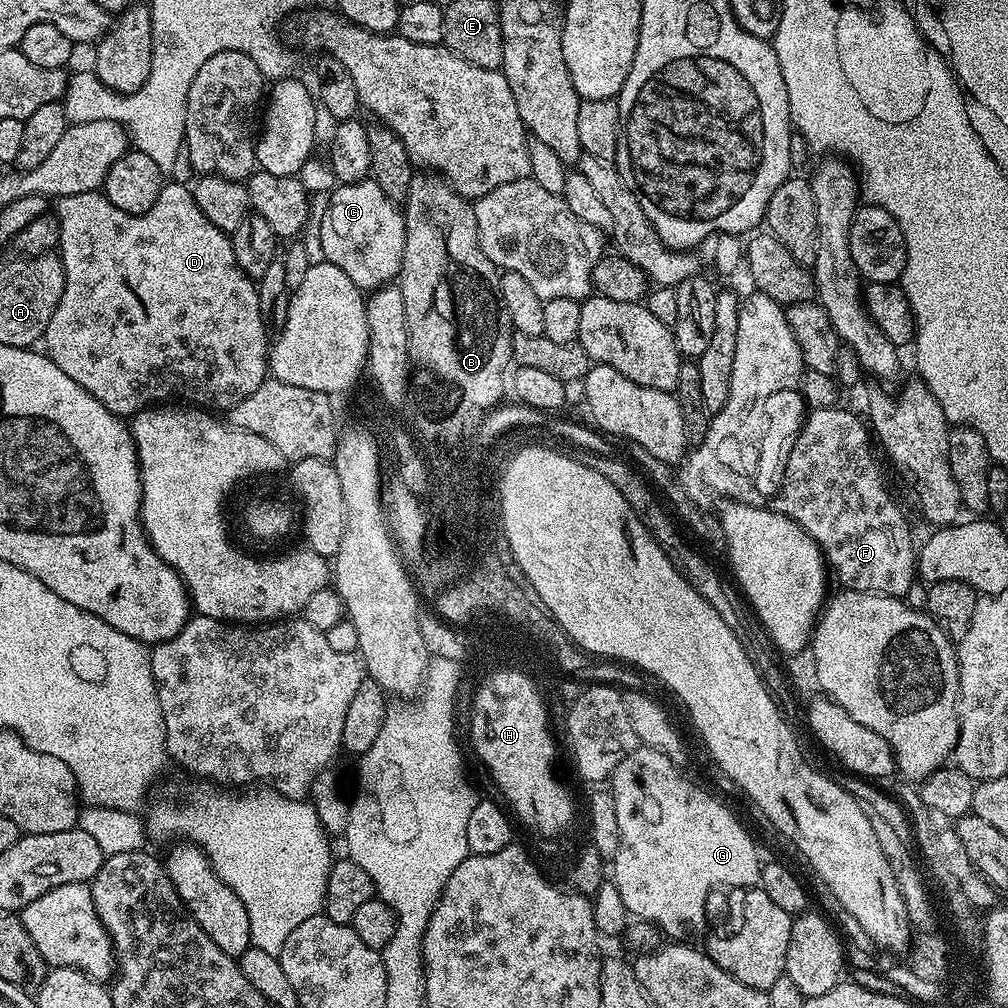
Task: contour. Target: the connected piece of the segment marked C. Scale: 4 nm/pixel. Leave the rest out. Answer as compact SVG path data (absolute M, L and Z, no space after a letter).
M371 178L340 184L327 200L328 209L320 220L323 259L338 266L360 289L391 285L399 277L404 253L404 213L397 201L391 200Z

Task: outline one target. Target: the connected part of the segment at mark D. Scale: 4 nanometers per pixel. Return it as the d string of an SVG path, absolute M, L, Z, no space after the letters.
M165 183L158 194L158 202L154 202L154 206L146 210L146 214L130 214L126 210L118 210L118 206L106 199L100 190L61 196L55 204L54 215L60 227L58 255L64 267L64 289L54 310L54 318L50 318L50 326L46 326L42 344L45 344L43 347L47 356L55 362L58 370L62 370L62 374L74 378L74 382L78 382L82 390L94 394L94 398L98 398L98 402L102 402L106 410L121 418L131 418L149 406L172 401L191 402L205 410L227 410L238 406L242 398L250 398L250 394L254 394L254 390L262 386L270 372L270 337L268 338L269 329L262 318L262 310L258 306L257 281L247 276L242 266L238 266L231 235L218 230L218 226L214 226L214 222L210 222L206 214L198 210L198 202L194 202L192 189L187 183Z

